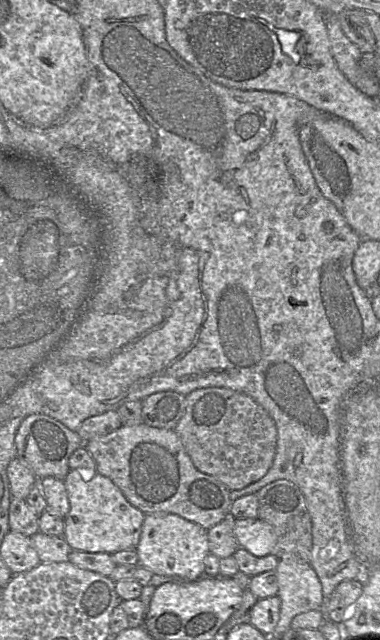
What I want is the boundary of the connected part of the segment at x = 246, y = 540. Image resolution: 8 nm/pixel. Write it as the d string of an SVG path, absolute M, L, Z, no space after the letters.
M258 517L234 519L234 535L239 547L256 557L272 554L277 543L274 527Z

